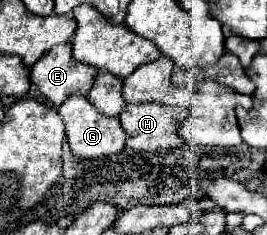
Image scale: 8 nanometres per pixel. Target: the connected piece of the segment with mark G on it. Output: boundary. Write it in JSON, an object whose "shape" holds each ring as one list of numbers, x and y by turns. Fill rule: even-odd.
{"shape":[[72,95,58,107,58,115,64,119,66,137,72,153,80,159,96,159,112,153,120,153,126,143,126,133,118,121,118,117,104,117,96,111,96,107,82,95]]}

